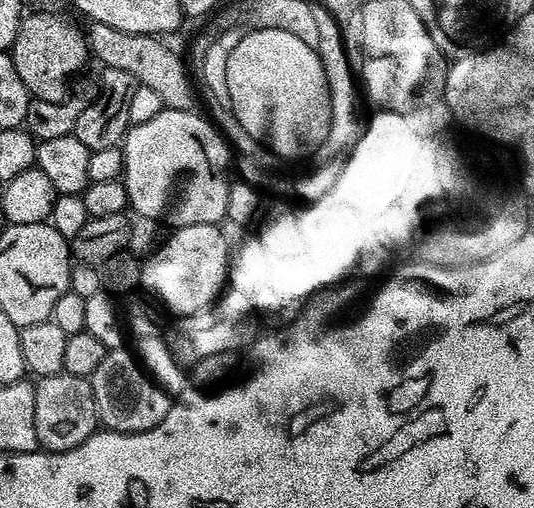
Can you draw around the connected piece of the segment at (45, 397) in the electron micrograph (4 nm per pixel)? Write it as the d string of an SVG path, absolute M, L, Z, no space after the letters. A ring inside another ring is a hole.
M58 372L56 376L40 376L34 381L35 401L33 402L33 426L37 426L39 448L48 452L68 452L81 442L85 442L100 427L95 395L91 381L86 376L74 376L68 372Z

